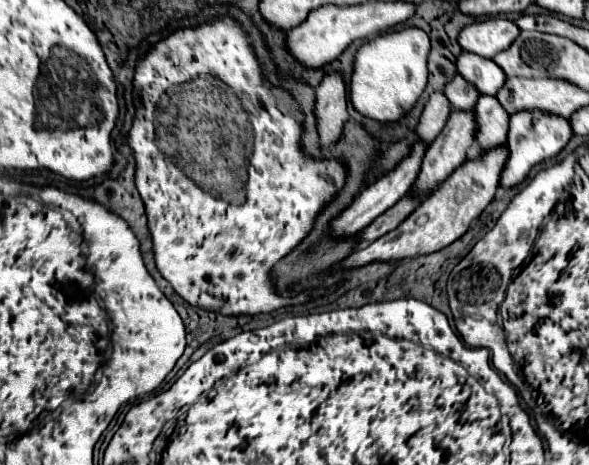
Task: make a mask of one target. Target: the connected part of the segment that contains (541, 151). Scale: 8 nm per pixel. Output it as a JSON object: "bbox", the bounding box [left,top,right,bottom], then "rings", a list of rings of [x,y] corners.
{"bbox":[500,111,572,189],"rings":[[[524,111],[514,113],[510,117],[510,131],[508,131],[508,143],[506,143],[508,161],[500,175],[500,187],[510,189],[522,183],[534,165],[556,157],[562,151],[562,147],[570,141],[570,137],[572,137],[572,129],[568,119],[550,117],[542,113],[524,113]]]}

